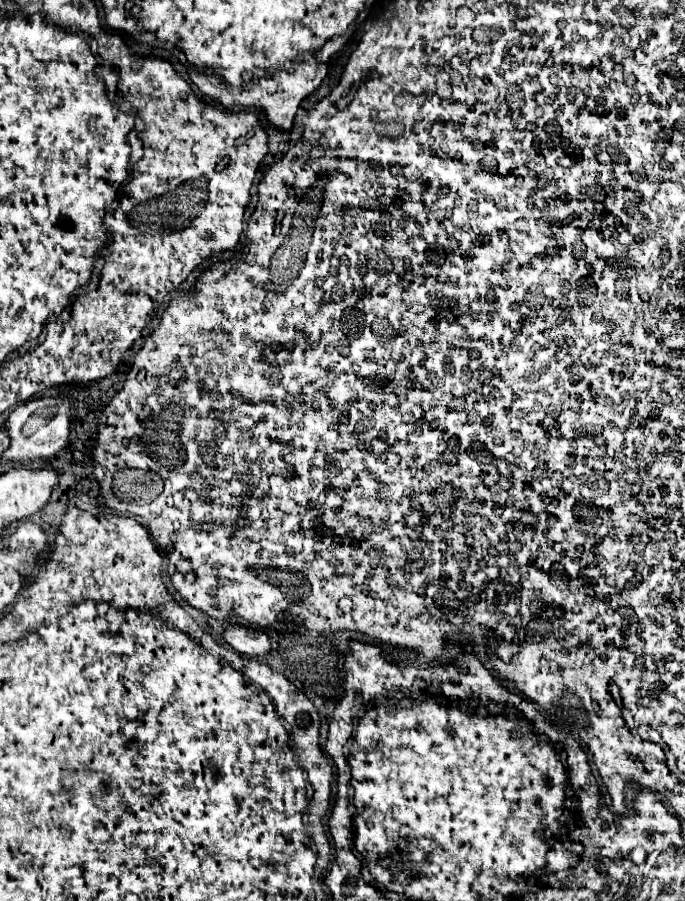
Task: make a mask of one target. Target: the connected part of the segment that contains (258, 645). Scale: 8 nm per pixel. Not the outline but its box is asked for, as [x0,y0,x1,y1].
[222,624,270,656]

